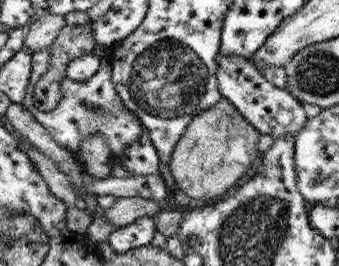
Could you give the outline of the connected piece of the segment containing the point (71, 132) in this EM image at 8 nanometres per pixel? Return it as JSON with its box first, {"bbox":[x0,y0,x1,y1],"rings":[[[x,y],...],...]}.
{"bbox":[21,48,144,159],"rings":[[[48,48],[35,52],[32,55],[31,77],[25,99],[21,102],[31,113],[34,118],[46,128],[49,137],[57,142],[57,145],[70,149],[74,156],[81,150],[81,144],[86,139],[92,139],[94,135],[100,133],[106,135],[111,150],[112,159],[124,158],[129,144],[137,142],[144,135],[144,125],[137,113],[134,113],[117,92],[116,84],[113,81],[112,63],[106,58],[101,58],[101,65],[97,74],[92,79],[85,82],[75,82],[67,76],[61,82],[61,100],[54,110],[42,112],[33,107],[32,96],[35,84],[41,79],[41,76],[47,73],[51,66],[51,52]]]}

